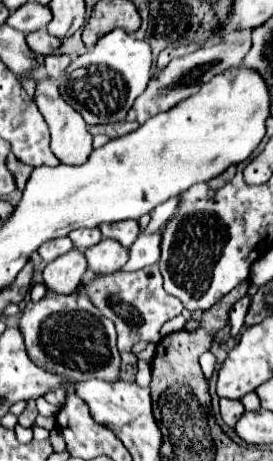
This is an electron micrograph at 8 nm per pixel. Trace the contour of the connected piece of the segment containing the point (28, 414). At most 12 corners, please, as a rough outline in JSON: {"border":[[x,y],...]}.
{"border":[[28,401],[26,409],[18,417],[22,427],[32,427],[38,417],[36,401]]}

